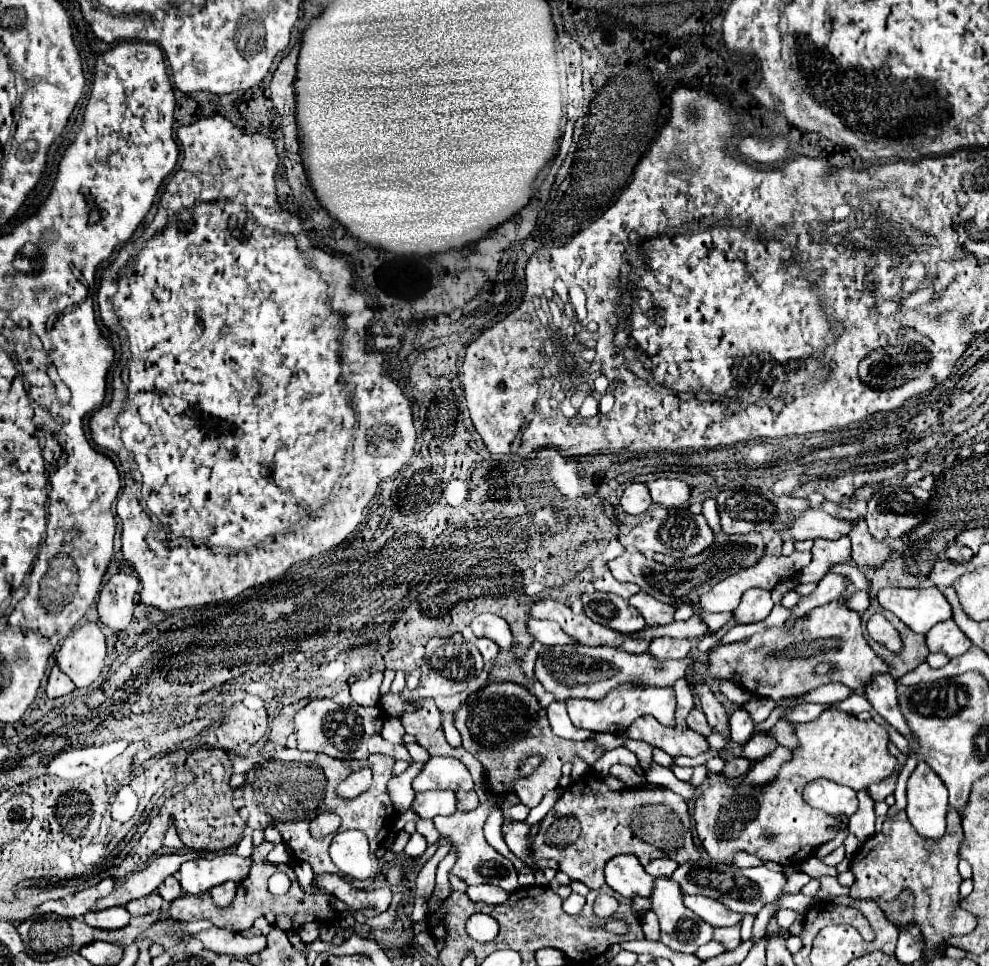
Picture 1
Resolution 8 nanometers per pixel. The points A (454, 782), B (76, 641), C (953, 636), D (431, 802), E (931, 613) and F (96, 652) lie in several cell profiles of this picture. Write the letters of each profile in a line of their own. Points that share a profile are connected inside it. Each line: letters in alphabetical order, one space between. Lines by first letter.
A
B F
C
D
E

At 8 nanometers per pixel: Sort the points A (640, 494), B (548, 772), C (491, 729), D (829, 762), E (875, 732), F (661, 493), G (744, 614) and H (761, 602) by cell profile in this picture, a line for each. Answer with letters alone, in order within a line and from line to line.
A
B C
D E
F
G H

